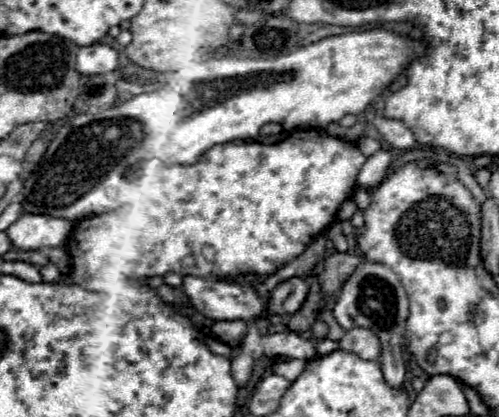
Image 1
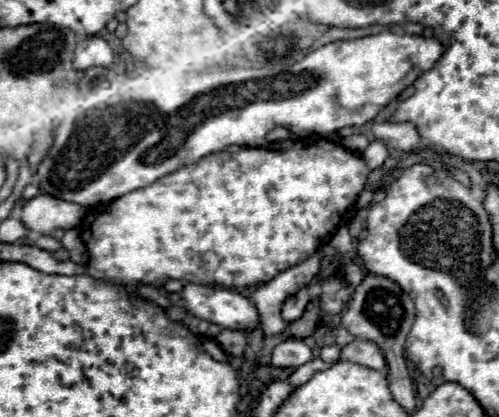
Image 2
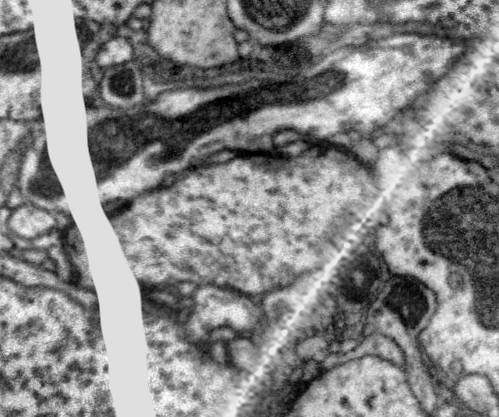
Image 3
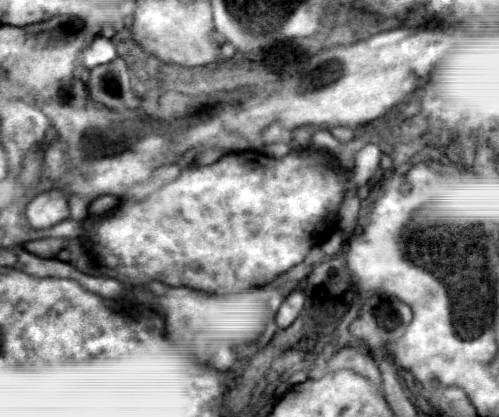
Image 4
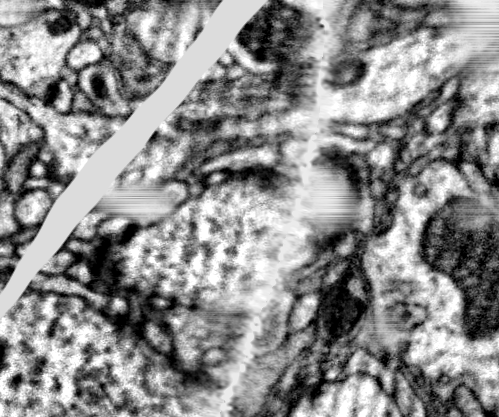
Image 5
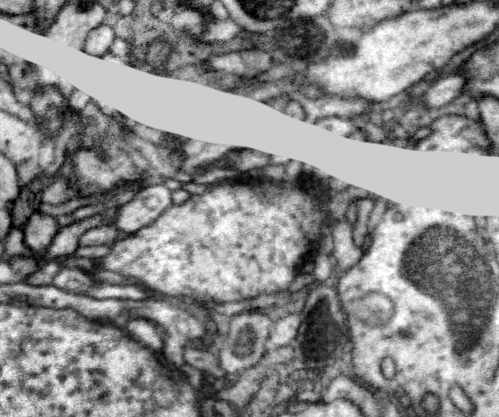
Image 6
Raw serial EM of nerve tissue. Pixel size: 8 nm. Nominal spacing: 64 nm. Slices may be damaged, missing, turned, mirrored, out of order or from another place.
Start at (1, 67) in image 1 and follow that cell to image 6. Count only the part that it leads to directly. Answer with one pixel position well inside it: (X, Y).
(82, 14)

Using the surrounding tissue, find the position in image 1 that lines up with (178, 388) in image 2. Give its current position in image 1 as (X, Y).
(173, 381)

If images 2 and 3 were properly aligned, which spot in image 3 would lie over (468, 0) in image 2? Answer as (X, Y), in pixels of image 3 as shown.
(476, 5)

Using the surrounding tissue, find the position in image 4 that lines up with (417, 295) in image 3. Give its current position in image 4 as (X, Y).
(391, 307)

